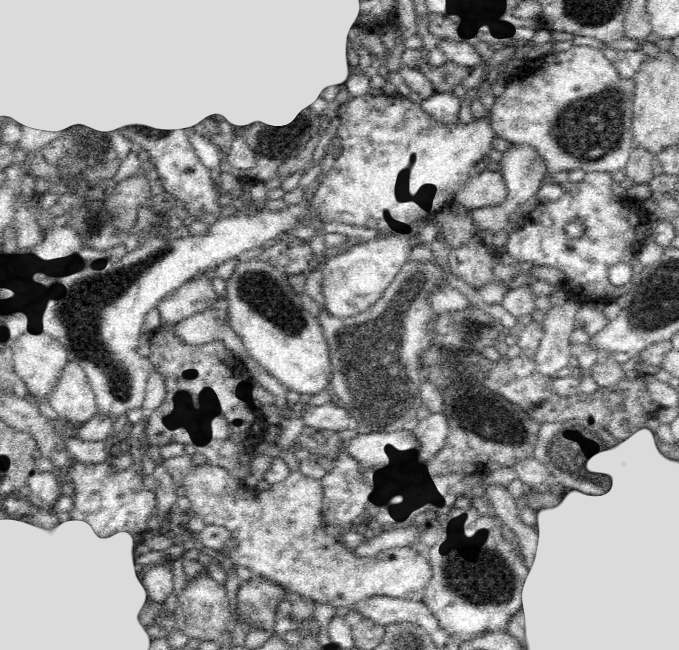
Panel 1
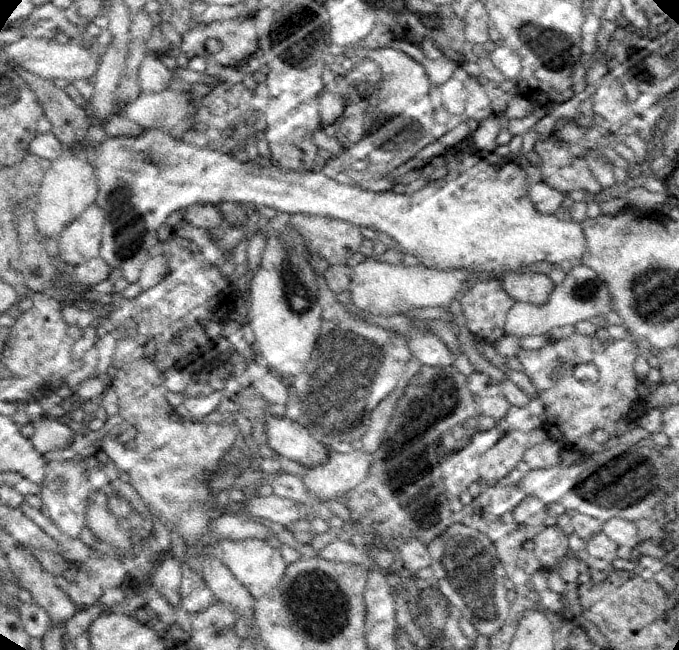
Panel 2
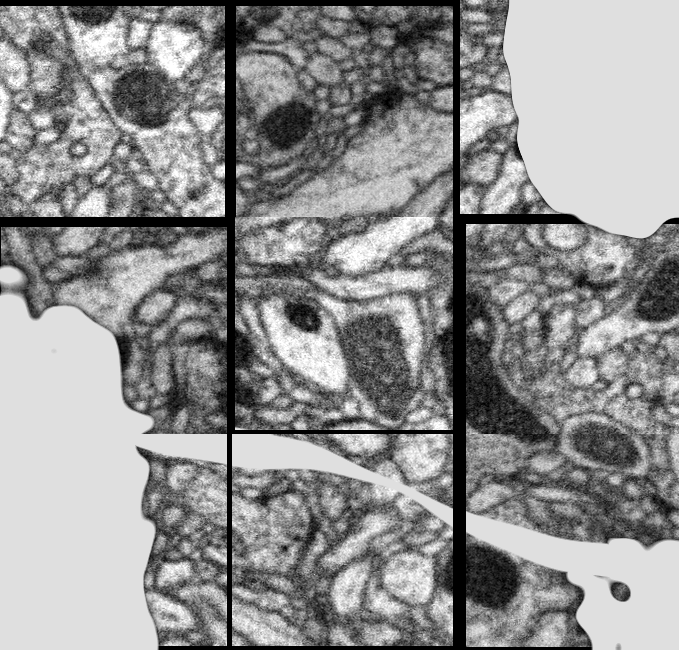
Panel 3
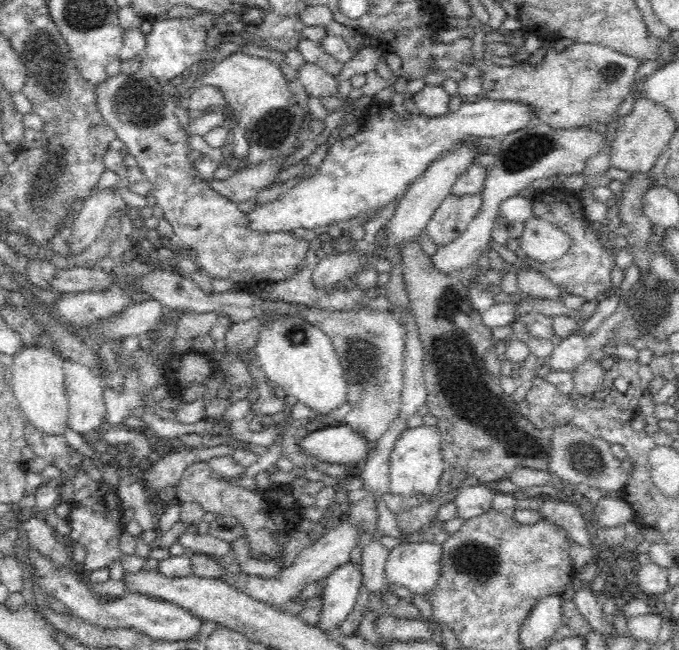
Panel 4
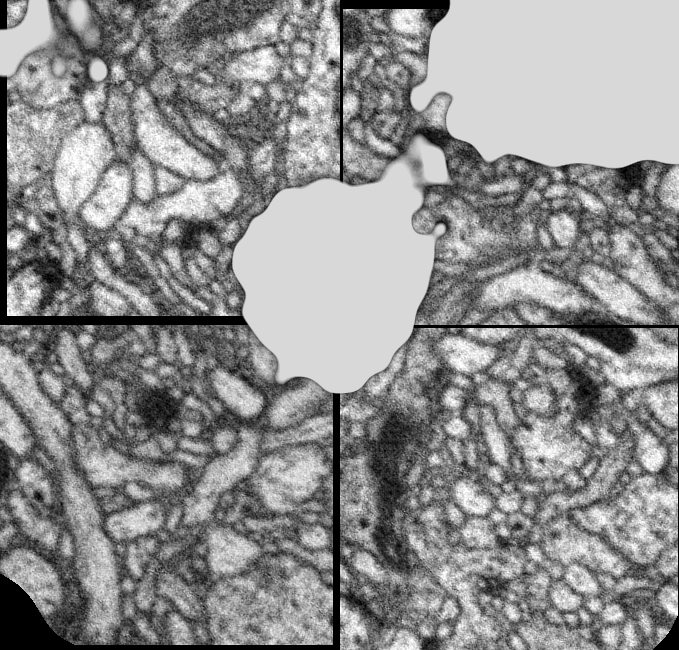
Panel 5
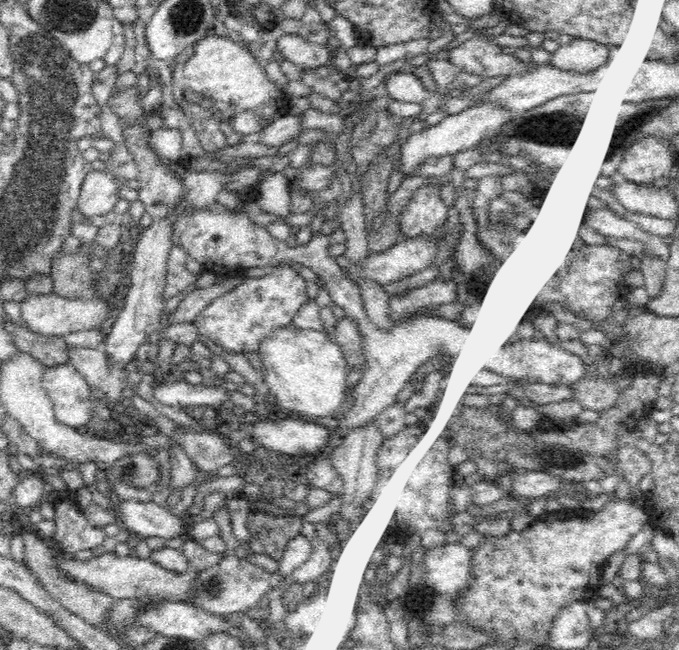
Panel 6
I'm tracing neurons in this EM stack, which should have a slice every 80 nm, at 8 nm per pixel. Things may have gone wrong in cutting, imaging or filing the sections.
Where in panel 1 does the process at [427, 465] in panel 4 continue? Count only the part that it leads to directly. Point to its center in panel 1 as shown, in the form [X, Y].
[433, 431]

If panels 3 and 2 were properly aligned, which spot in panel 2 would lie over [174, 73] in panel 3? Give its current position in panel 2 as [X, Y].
[336, 29]

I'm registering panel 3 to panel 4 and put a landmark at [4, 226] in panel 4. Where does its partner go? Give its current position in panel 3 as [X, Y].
[7, 211]

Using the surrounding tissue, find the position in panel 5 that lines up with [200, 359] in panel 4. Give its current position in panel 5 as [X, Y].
[221, 244]

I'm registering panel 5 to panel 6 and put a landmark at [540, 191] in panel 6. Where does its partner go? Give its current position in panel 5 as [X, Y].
[582, 386]

